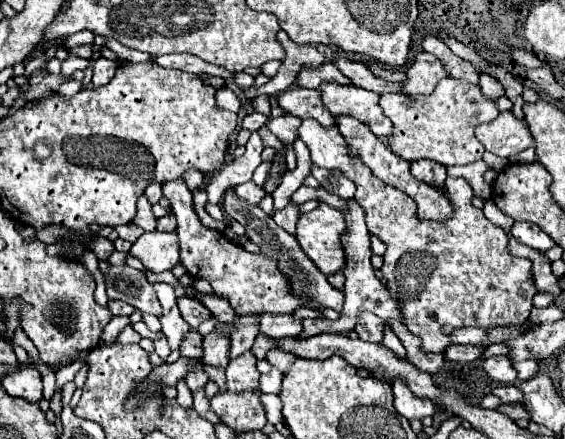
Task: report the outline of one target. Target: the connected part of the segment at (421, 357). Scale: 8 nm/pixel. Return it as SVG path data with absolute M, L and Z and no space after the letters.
M388 319L388 327L396 333L396 337L402 341L402 345L406 347L406 353L408 353L408 361L412 365L416 365L420 371L424 373L436 373L440 367L442 367L442 361L444 361L444 355L442 353L426 353L422 351L422 345L420 345L420 339L414 337L404 323L396 321L396 319Z

